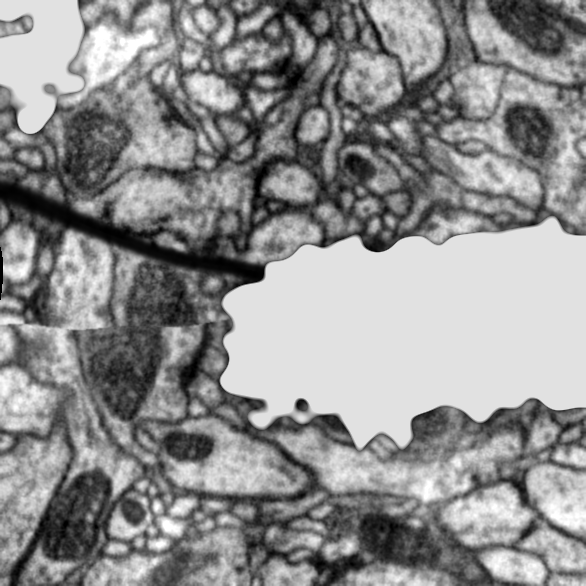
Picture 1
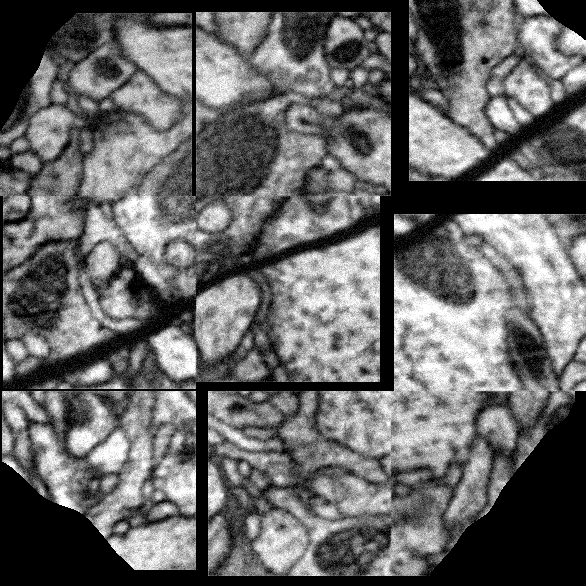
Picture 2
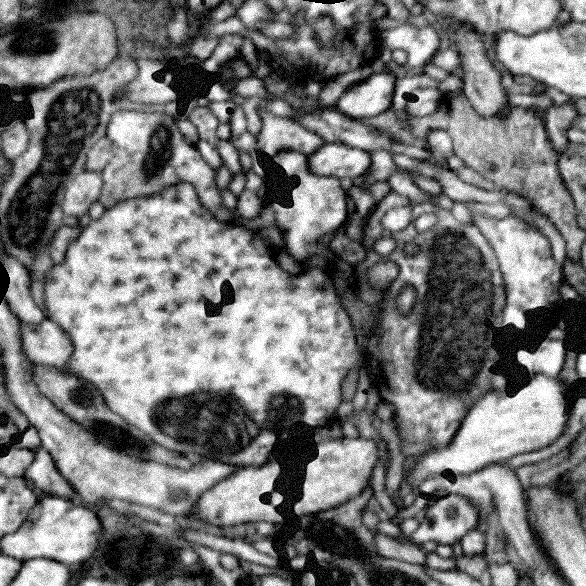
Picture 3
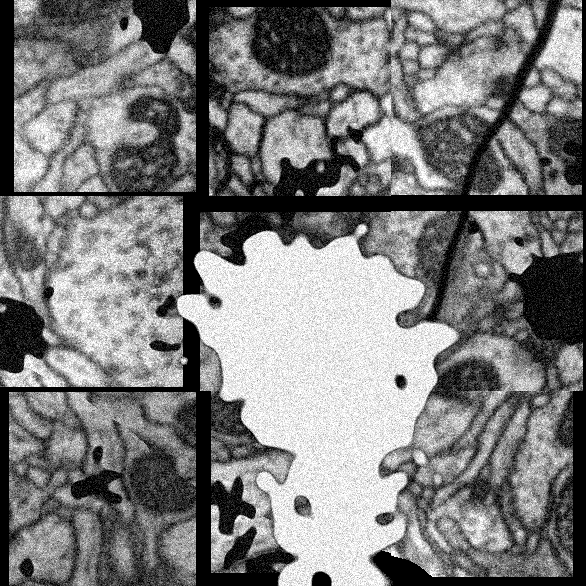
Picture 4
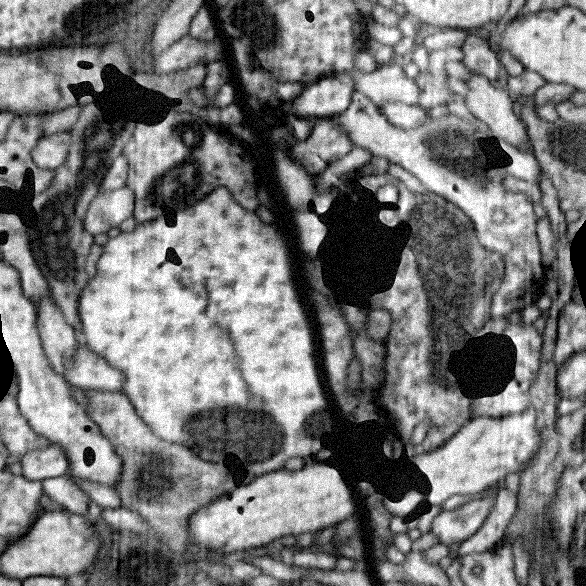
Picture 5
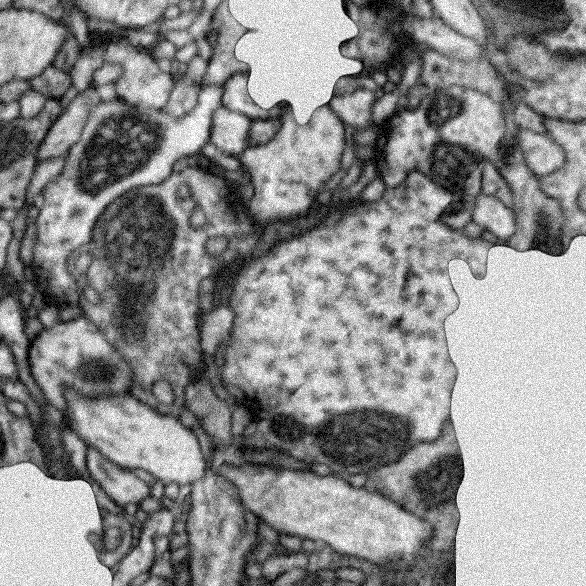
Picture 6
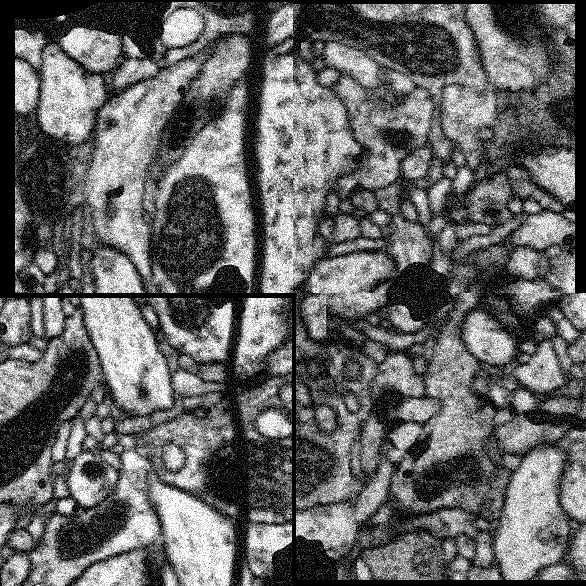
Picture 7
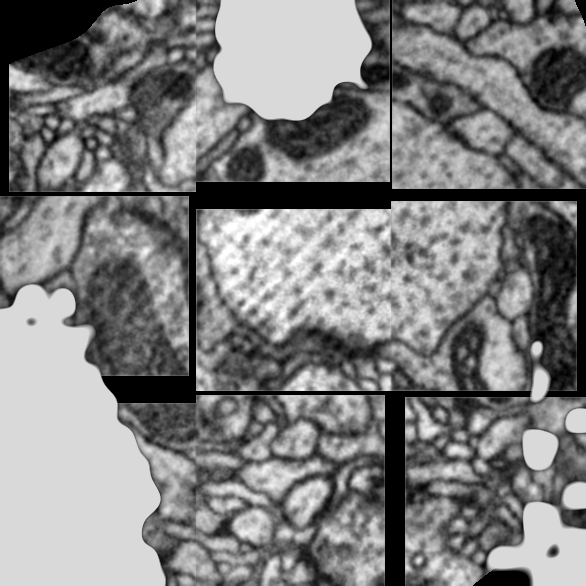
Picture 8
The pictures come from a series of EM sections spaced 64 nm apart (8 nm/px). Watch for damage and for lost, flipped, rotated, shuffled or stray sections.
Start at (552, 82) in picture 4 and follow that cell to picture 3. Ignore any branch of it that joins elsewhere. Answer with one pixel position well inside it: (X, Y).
(559, 117)

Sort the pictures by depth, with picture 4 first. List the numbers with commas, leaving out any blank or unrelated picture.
4, 6, 5, 8, 3, 7, 2, 1

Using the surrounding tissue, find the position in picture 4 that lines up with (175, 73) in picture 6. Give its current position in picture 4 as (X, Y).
(416, 81)

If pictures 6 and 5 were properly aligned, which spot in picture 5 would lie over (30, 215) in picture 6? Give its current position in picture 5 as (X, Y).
(547, 216)

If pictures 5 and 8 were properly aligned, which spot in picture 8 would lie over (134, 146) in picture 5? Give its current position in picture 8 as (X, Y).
(521, 359)

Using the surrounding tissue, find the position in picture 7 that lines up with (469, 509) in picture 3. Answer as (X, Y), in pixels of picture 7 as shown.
(108, 504)

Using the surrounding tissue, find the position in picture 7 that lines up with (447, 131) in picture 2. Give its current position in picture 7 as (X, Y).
(106, 345)

